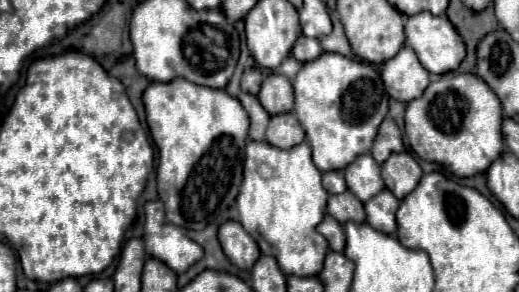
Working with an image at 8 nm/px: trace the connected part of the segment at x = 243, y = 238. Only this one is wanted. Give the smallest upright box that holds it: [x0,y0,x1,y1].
[219,220,261,270]

